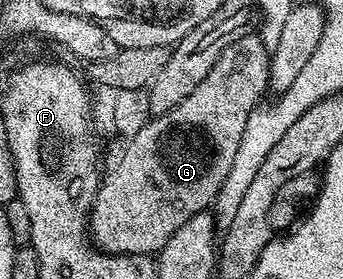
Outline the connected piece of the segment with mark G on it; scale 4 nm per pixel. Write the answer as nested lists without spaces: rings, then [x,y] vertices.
[[[240,35],[229,42],[225,47],[225,51],[221,51],[217,63],[213,63],[213,71],[209,71],[209,75],[205,75],[205,79],[201,79],[201,83],[197,83],[197,91],[192,91],[187,98],[181,99],[181,103],[177,107],[173,107],[173,111],[165,111],[152,116],[147,125],[123,145],[125,146],[123,154],[120,155],[115,169],[109,170],[108,173],[106,170],[102,174],[99,189],[96,191],[95,198],[91,204],[91,215],[87,218],[87,227],[92,246],[98,249],[99,252],[116,253],[117,255],[125,255],[126,253],[129,255],[157,255],[163,250],[165,243],[169,243],[169,239],[173,239],[173,233],[179,227],[189,223],[189,219],[193,219],[193,215],[204,213],[214,206],[217,195],[225,183],[225,175],[229,175],[229,167],[233,167],[233,158],[237,156],[237,147],[241,147],[241,135],[245,135],[245,123],[249,119],[251,112],[264,100],[263,92],[268,92],[271,79],[269,51],[263,46],[259,35],[247,36]]]

